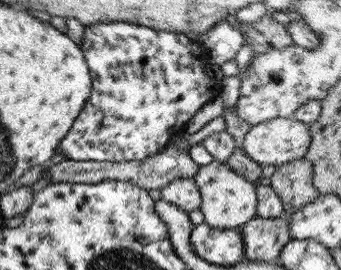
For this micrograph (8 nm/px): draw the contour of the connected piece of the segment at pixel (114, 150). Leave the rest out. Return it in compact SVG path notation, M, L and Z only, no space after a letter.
M127 22L94 23L84 26L79 46L92 84L87 101L56 147L56 153L67 160L115 162L152 156L183 129L199 108L220 95L220 76L205 73L204 46L187 38L185 33L159 31Z

